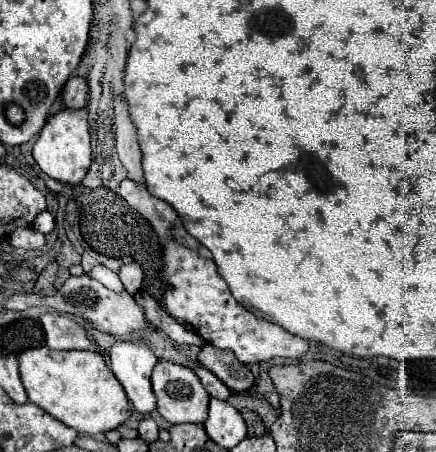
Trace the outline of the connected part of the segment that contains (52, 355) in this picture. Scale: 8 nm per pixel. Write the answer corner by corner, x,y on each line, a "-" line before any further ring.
47,346
29,348
19,356
19,372
25,392
33,404
77,430
79,434
103,434
115,430
131,416
131,406
123,386
95,350
51,350

